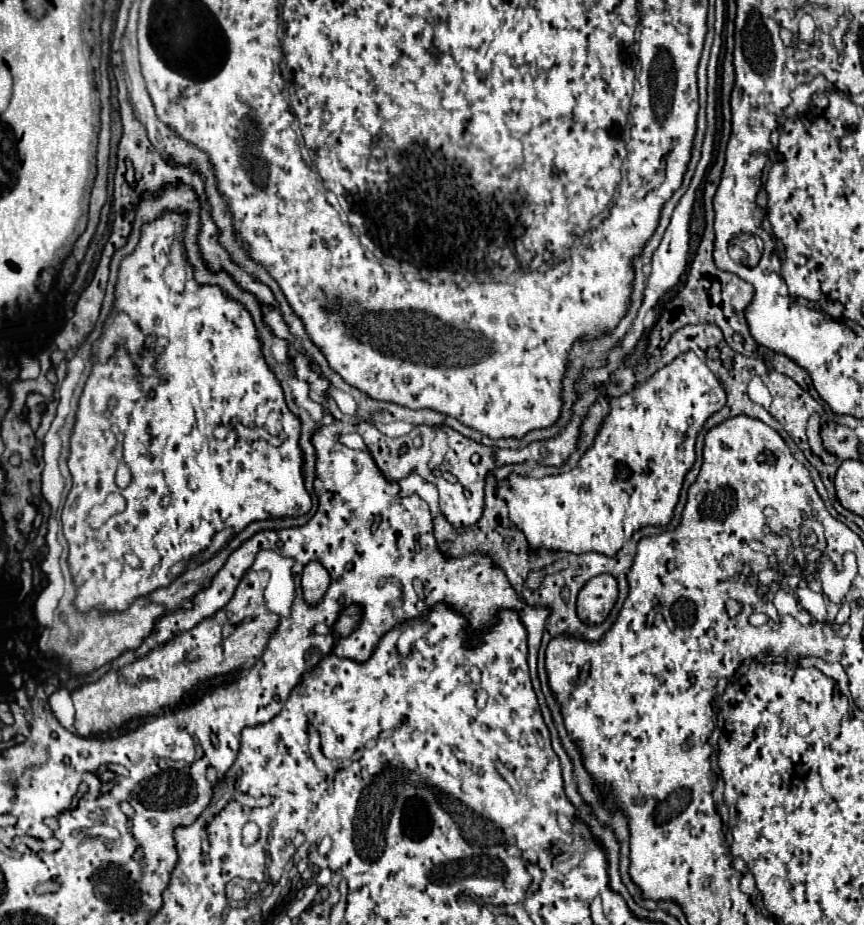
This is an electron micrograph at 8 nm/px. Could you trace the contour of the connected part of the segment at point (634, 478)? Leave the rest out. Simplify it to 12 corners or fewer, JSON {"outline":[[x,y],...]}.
{"outline":[[686,351],[610,399],[572,471],[496,481],[538,549],[668,525],[726,393]]}

